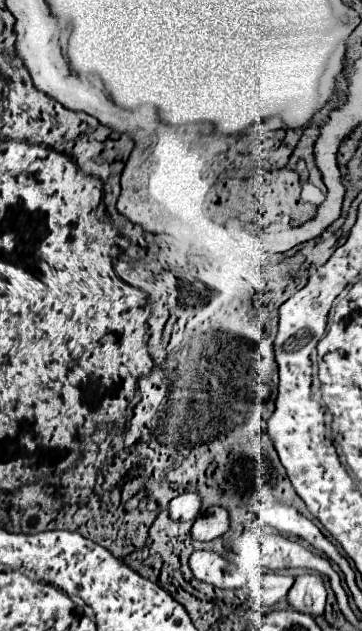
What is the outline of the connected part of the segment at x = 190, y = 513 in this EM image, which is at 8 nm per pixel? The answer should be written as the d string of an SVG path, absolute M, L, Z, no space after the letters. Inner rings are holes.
M186 492L186 494L180 494L180 496L172 498L166 510L168 510L170 520L174 520L174 522L186 522L186 520L194 520L202 508L200 508L198 494Z

